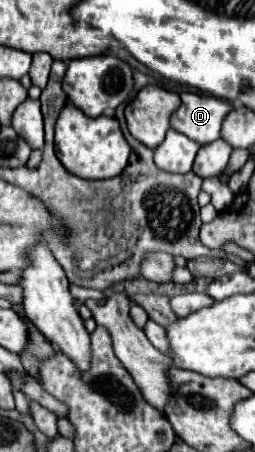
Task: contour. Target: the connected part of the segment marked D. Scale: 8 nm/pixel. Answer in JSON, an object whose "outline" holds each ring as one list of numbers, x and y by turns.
{"outline":[[184,92,182,104,170,116,170,126,198,144,210,144,220,138,220,128,232,106,206,94]]}

